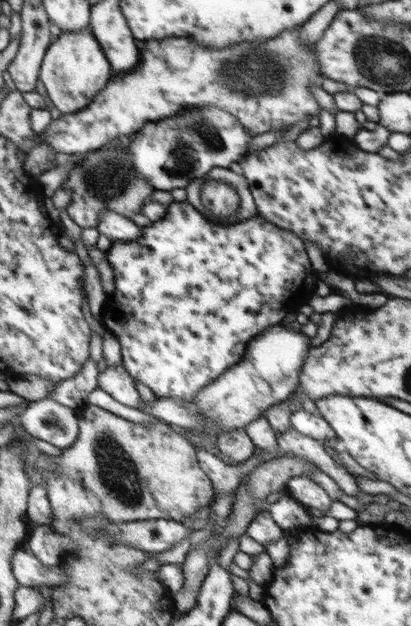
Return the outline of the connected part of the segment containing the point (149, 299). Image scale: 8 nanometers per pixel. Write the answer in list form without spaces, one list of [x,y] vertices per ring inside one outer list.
[[[187,200],[174,201],[168,205],[164,218],[154,221],[154,224],[150,227],[140,228],[140,232],[142,232],[142,237],[138,237],[138,240],[126,241],[126,243],[114,242],[109,251],[104,252],[113,270],[116,288],[111,297],[106,296],[101,323],[118,339],[123,356],[122,366],[130,374],[132,382],[145,384],[154,392],[156,397],[193,402],[201,388],[204,388],[210,382],[214,382],[232,365],[242,361],[247,344],[257,334],[260,334],[266,328],[280,324],[288,312],[297,312],[300,307],[308,304],[315,297],[316,283],[320,280],[320,276],[312,268],[304,242],[295,233],[272,224],[258,214],[236,224],[224,225],[209,220],[204,213],[198,212]]]

